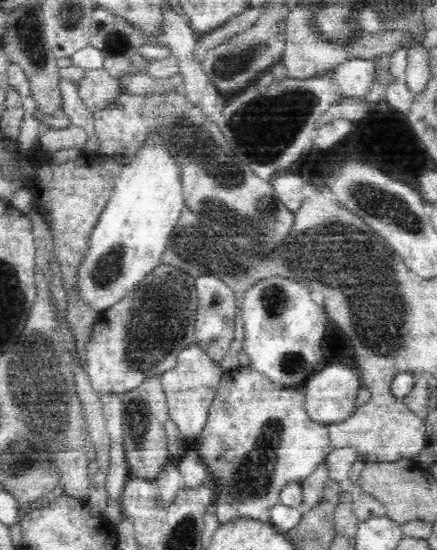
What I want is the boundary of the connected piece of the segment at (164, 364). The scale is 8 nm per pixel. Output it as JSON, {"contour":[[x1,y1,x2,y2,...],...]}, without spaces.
{"contour":[[161,263,152,269,140,283,137,283,125,297,105,309,103,317,96,327,96,339,88,347,91,363,92,388,97,393,116,391,123,393,141,383,141,379,151,372,162,373,175,365,179,351,188,343,196,341,195,337,196,291,194,277,177,267]]}

